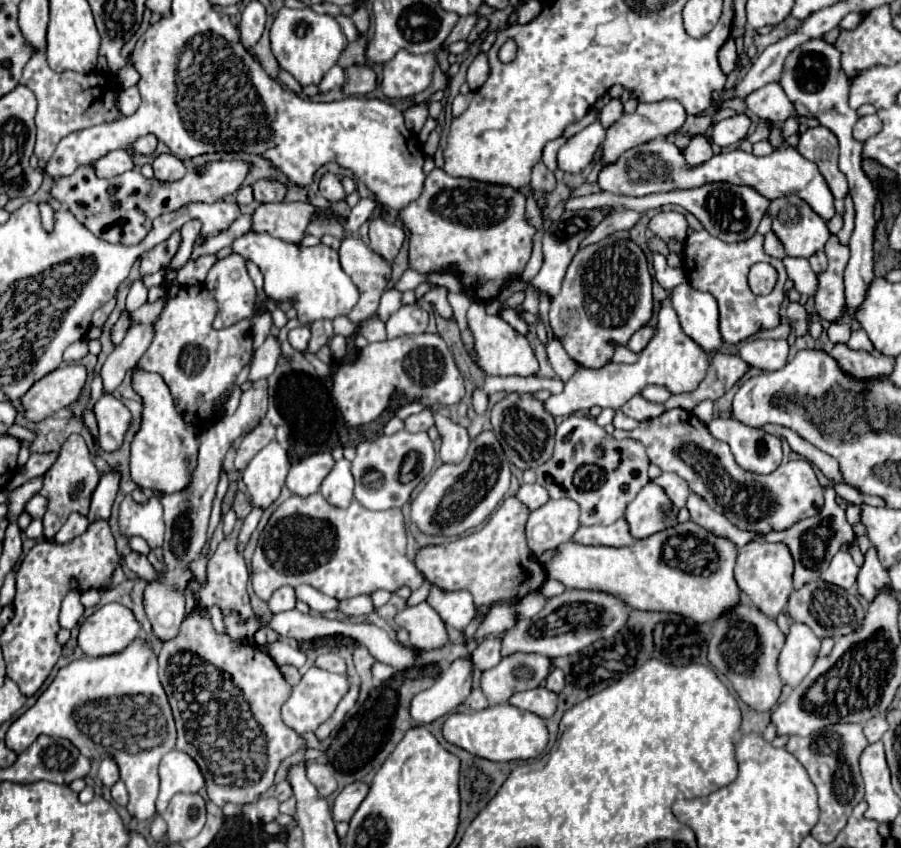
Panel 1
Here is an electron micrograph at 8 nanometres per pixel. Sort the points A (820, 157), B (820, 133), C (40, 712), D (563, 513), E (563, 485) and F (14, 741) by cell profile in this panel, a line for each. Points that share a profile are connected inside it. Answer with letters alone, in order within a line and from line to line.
A B
C F
D
E

